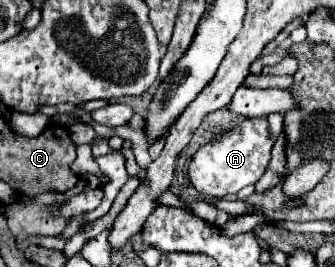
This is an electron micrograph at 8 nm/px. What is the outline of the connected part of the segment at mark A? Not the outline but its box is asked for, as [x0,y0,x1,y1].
[187,116,273,198]

